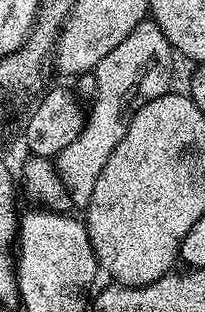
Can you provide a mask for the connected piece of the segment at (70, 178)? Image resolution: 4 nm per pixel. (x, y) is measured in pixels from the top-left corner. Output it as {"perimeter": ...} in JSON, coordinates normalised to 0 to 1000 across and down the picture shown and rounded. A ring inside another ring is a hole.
{"perimeter":[[[712,64],[639,99],[639,115],[620,115],[620,128],[600,128],[600,141],[561,154],[561,167],[522,167],[522,179],[483,192],[463,228],[454,343],[429,343],[415,407],[268,510],[278,548],[361,663],[429,660],[444,615],[463,615],[463,577],[483,577],[483,551],[502,551],[502,526],[522,526],[541,487],[580,474],[580,449],[600,449],[654,359],[829,285],[844,186],[854,189],[854,163],[766,74]]]}

